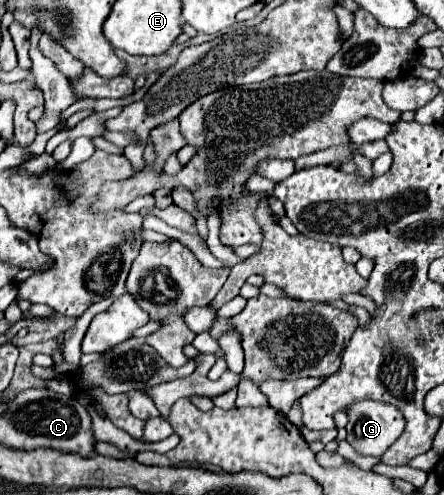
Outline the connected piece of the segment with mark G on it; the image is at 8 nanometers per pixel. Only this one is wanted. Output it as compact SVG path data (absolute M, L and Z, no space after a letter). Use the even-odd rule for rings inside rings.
M360 400L348 408L346 440L360 456L384 454L404 430L404 416L390 404Z

